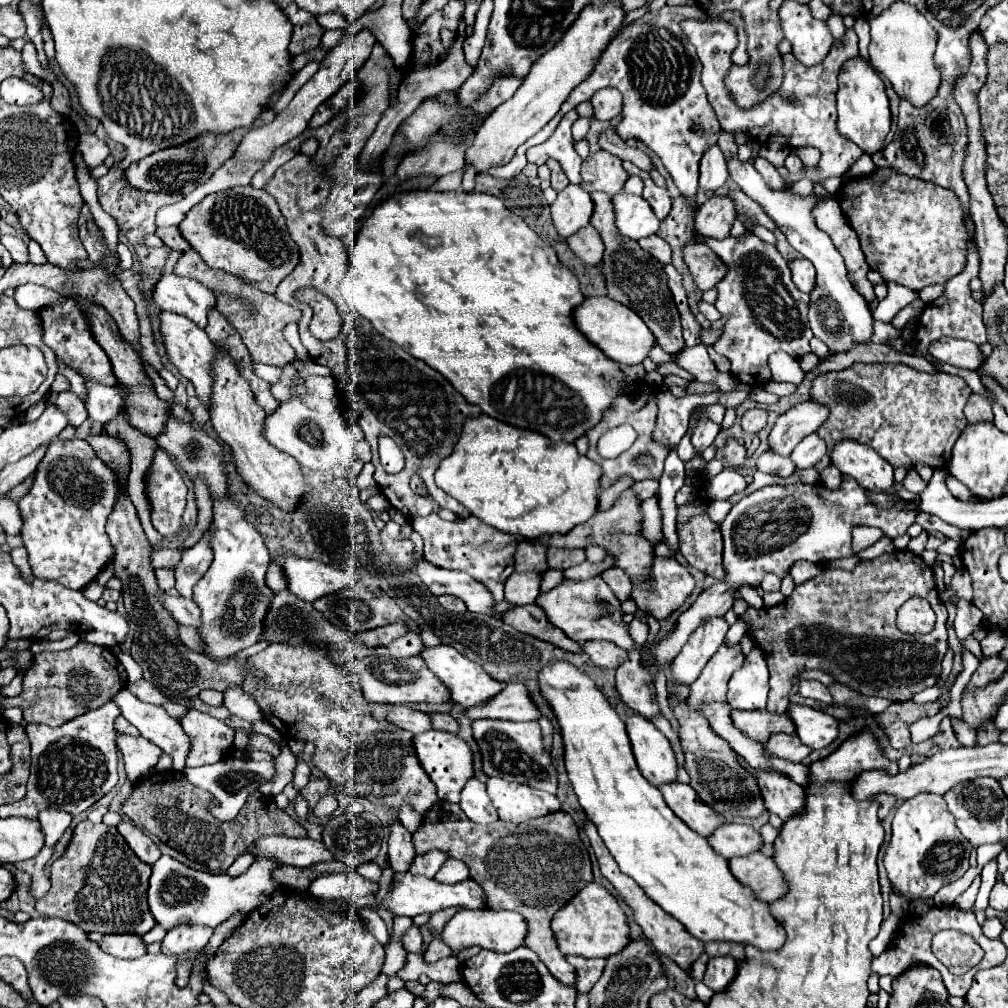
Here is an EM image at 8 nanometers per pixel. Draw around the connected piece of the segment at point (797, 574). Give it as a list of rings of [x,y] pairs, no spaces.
[[[801,562],[791,568],[791,576],[793,576],[795,584],[803,584],[803,582],[815,578],[819,572],[821,572],[819,564],[809,564],[809,562]]]

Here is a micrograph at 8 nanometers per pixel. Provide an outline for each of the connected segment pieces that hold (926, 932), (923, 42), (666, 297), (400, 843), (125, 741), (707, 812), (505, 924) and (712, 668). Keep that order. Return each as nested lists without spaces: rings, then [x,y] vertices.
[[[933,906],[933,908],[927,910],[923,916],[907,918],[907,922],[901,924],[901,928],[899,928],[895,940],[891,942],[891,946],[885,948],[879,956],[873,958],[873,964],[871,964],[873,974],[877,974],[877,976],[891,976],[891,978],[895,980],[895,978],[899,978],[903,972],[907,972],[907,970],[913,968],[913,966],[929,966],[929,968],[935,968],[935,970],[941,972],[943,982],[945,982],[945,986],[947,986],[947,990],[949,990],[949,996],[961,996],[961,998],[963,998],[963,996],[967,994],[967,990],[971,988],[971,982],[973,982],[973,976],[975,976],[977,970],[973,968],[973,970],[967,972],[967,974],[953,976],[953,974],[933,956],[933,952],[931,952],[931,938],[933,938],[937,932],[949,930],[949,928],[963,930],[965,934],[971,934],[971,936],[981,944],[985,956],[983,956],[983,966],[977,966],[977,968],[993,968],[993,966],[999,966],[999,964],[1005,960],[1005,954],[1007,954],[1005,944],[1003,944],[1001,940],[989,940],[989,938],[985,938],[983,932],[981,932],[979,922],[975,920],[975,914],[973,914],[973,912],[963,912],[963,910],[955,908],[955,906],[951,906],[951,908],[949,908],[949,906]]]
[[[893,2],[887,10],[879,16],[869,20],[871,26],[871,64],[873,68],[883,74],[899,98],[905,98],[913,106],[921,108],[929,100],[937,96],[937,88],[941,84],[941,72],[933,60],[935,46],[937,46],[937,32],[925,20],[925,16],[907,2]]]
[[[593,192],[593,216],[591,224],[599,230],[603,242],[605,242],[605,254],[603,254],[603,274],[607,280],[607,290],[609,298],[625,304],[633,312],[637,312],[643,322],[649,326],[649,330],[655,334],[657,344],[671,356],[679,354],[685,348],[683,342],[683,328],[681,328],[681,318],[677,312],[677,306],[673,302],[671,290],[667,286],[667,274],[663,270],[663,264],[653,258],[649,252],[645,252],[635,240],[619,234],[615,228],[615,208],[613,200],[605,192]]]
[[[395,822],[391,826],[391,836],[389,836],[389,864],[393,874],[401,874],[407,872],[413,864],[413,842],[411,842],[411,834],[399,824]]]
[[[119,734],[117,736],[117,746],[123,752],[125,770],[127,770],[127,776],[133,784],[143,780],[145,776],[149,776],[151,768],[157,766],[159,758],[163,754],[161,748],[157,748],[153,742],[141,738],[141,736],[133,738],[133,736]]]
[[[673,782],[661,786],[661,794],[667,802],[667,806],[679,816],[691,830],[695,830],[701,836],[711,836],[719,826],[723,826],[727,820],[717,814],[713,808],[709,808],[697,792],[693,792],[691,786]]]
[[[483,908],[483,910],[461,910],[457,912],[443,928],[441,932],[441,940],[445,944],[451,946],[453,954],[457,954],[461,948],[467,948],[467,946],[481,946],[485,950],[493,950],[493,952],[511,952],[515,948],[521,948],[525,946],[523,940],[527,936],[527,924],[525,924],[525,918],[517,912],[507,912],[507,910],[489,910],[489,908]]]
[[[721,644],[715,656],[705,664],[701,676],[691,684],[691,694],[687,698],[689,708],[699,710],[701,702],[709,700],[727,700],[727,682],[735,670],[739,670],[745,662],[745,654],[741,646],[735,644]]]

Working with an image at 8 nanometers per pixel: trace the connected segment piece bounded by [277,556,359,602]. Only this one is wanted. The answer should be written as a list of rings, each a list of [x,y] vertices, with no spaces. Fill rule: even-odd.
[[[279,556],[277,564],[281,564],[287,576],[289,592],[293,592],[297,598],[307,600],[307,602],[315,602],[317,598],[339,592],[359,582],[355,574],[347,574],[343,570],[321,564],[317,560]]]

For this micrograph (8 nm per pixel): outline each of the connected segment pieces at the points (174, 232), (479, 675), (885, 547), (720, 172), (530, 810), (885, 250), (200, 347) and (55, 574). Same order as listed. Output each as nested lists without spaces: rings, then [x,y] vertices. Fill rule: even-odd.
[[[171,226],[171,228],[157,228],[155,234],[157,234],[157,236],[163,240],[163,244],[169,246],[171,250],[181,250],[181,252],[185,252],[185,250],[191,248],[189,242],[185,242],[185,238],[181,236],[181,232],[179,232],[175,226]]]
[[[435,646],[435,648],[425,648],[425,652],[421,654],[423,660],[429,664],[429,670],[433,670],[451,690],[451,696],[457,704],[465,706],[465,708],[475,708],[481,706],[485,702],[489,702],[491,698],[497,696],[497,692],[501,692],[505,688],[505,682],[493,680],[483,666],[479,666],[477,662],[471,662],[469,658],[465,658],[463,654],[459,654],[455,648],[451,646]]]
[[[886,535],[879,539],[873,546],[861,551],[857,556],[862,560],[872,560],[877,556],[885,553],[894,552],[896,548],[894,547],[892,539]]]
[[[711,146],[709,152],[705,152],[705,158],[701,158],[699,188],[703,192],[715,192],[725,184],[727,178],[729,178],[729,172],[727,172],[725,156],[719,146]]]
[[[489,778],[487,792],[499,812],[499,818],[513,824],[561,810],[561,804],[553,794],[501,778]]]
[[[885,168],[843,184],[837,192],[837,200],[861,240],[867,264],[877,270],[883,280],[919,292],[929,284],[945,284],[945,280],[963,272],[967,264],[969,230],[963,222],[965,212],[955,192]]]
[[[163,312],[161,314],[161,332],[163,332],[165,348],[167,348],[167,354],[169,354],[171,362],[177,366],[179,374],[185,376],[195,386],[195,392],[197,392],[199,402],[205,408],[209,408],[209,402],[211,402],[211,386],[213,386],[211,368],[213,368],[213,360],[215,360],[217,348],[207,338],[207,334],[205,334],[203,328],[197,328],[197,324],[193,324],[189,318],[183,318],[183,316],[173,314],[173,312]]]
[[[53,440],[35,472],[33,488],[21,498],[23,542],[33,574],[71,590],[83,590],[95,580],[101,566],[115,554],[105,532],[107,516],[117,498],[117,474],[97,460],[83,440]]]

